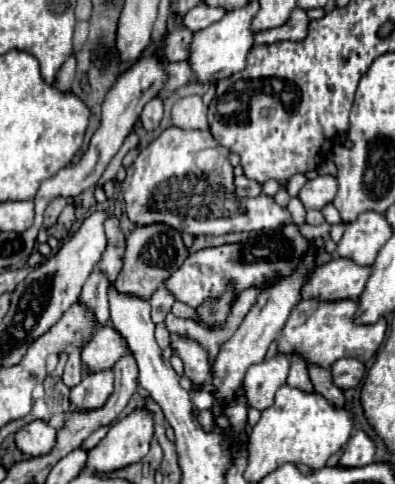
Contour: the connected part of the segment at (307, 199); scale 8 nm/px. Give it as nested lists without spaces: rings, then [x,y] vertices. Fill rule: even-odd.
[[[320,175],[316,179],[310,179],[298,193],[298,199],[302,201],[304,209],[322,209],[326,203],[330,203],[334,199],[338,191],[338,183],[336,177],[332,175]]]

